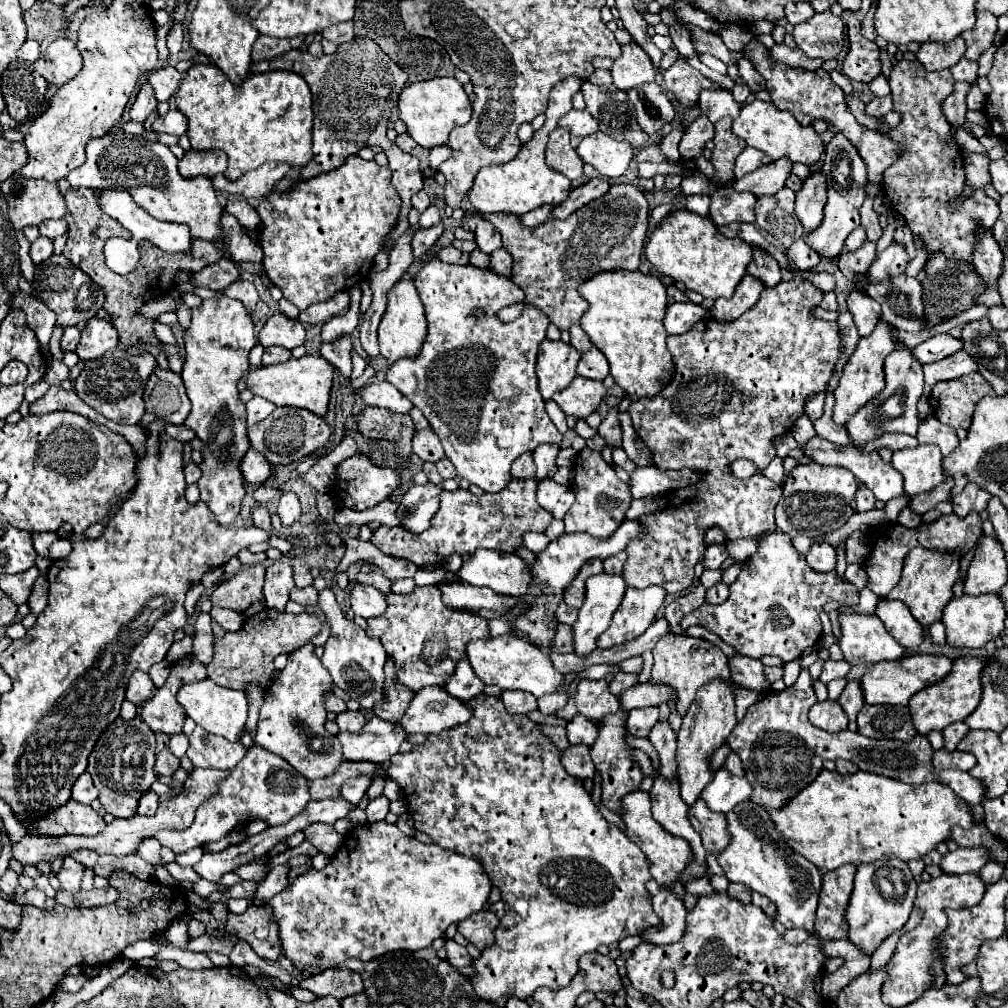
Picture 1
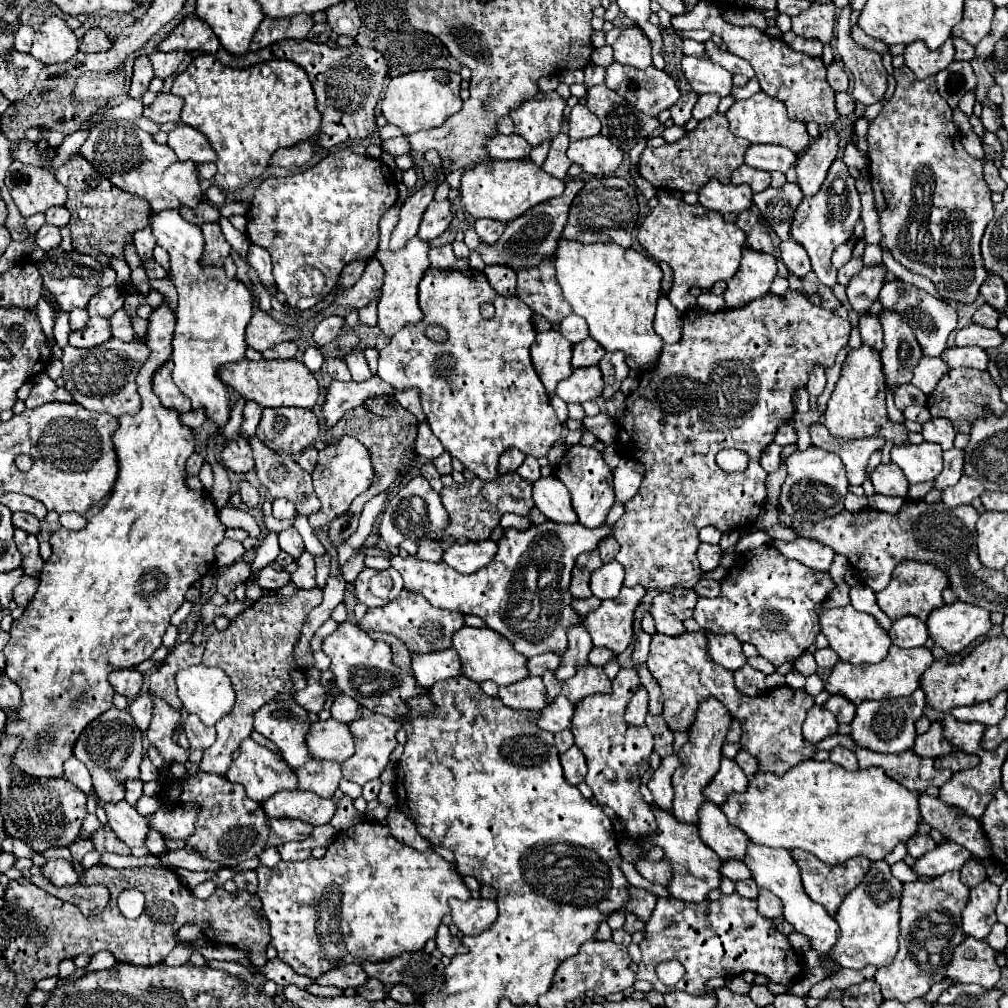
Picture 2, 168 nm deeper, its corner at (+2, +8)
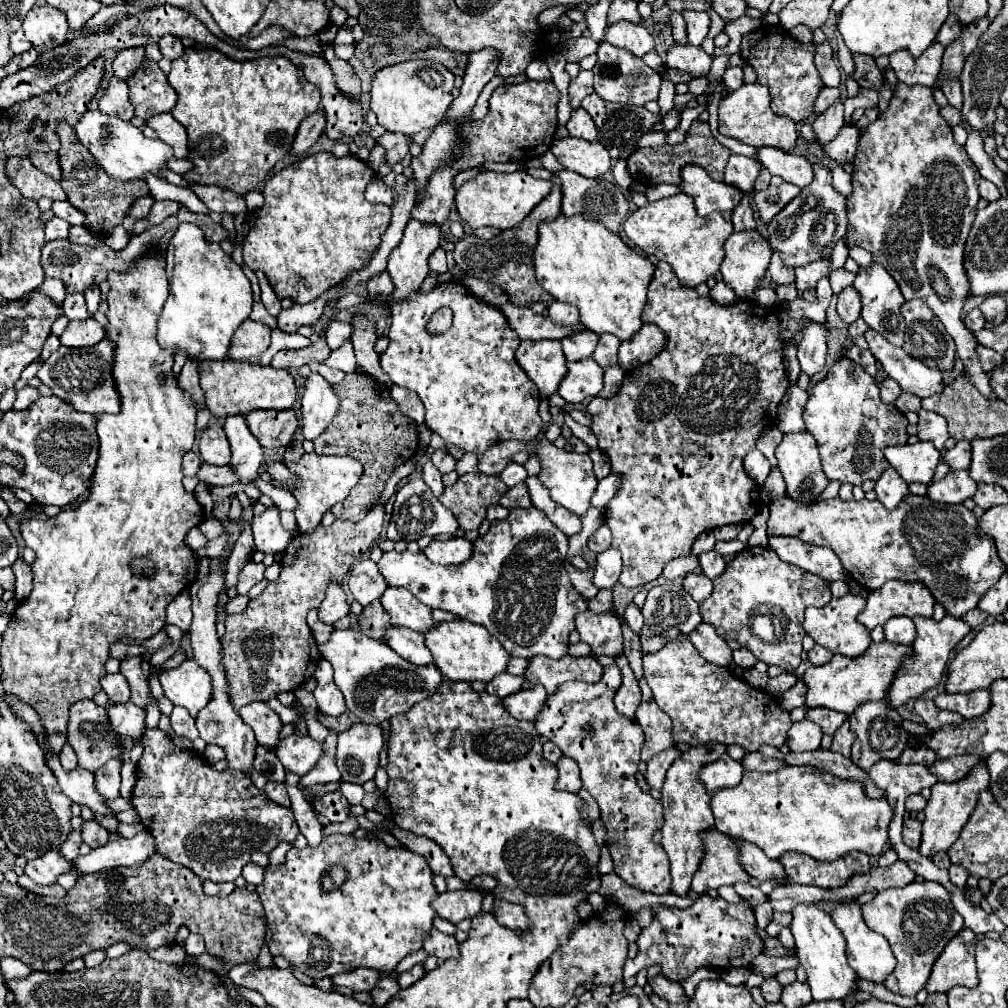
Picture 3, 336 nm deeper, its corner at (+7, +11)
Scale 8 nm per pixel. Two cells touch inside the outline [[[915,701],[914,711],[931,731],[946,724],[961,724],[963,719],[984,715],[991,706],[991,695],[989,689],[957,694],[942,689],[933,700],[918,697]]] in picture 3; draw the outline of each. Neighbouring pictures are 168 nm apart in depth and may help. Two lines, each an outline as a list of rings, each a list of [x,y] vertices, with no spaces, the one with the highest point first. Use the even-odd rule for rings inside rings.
[[[942,689],[933,702],[937,708],[958,712],[963,719],[972,719],[984,715],[984,712],[989,710],[991,695],[989,689],[957,694],[950,694]]]
[[[918,697],[915,701],[914,711],[922,718],[922,723],[929,731],[937,730],[946,724],[961,724],[963,720],[958,712],[937,708],[931,699]]]

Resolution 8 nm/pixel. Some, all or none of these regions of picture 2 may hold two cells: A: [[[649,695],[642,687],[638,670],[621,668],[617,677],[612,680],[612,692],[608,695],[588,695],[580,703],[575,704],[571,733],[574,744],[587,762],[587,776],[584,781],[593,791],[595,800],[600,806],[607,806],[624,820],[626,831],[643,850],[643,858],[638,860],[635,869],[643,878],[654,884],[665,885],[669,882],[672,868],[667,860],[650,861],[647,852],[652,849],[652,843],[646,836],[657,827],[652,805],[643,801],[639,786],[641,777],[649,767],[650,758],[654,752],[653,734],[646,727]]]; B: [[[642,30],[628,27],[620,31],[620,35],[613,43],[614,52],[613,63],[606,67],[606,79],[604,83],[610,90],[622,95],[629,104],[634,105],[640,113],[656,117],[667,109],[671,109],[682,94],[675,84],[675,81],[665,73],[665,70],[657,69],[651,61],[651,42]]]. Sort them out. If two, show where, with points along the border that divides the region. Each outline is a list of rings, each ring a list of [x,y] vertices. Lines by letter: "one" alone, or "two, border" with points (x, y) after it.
A: two, border (641, 685), (631, 695), (623, 718), (631, 724), (645, 725)
B: two, border (613, 60), (634, 68), (642, 69), (651, 65)

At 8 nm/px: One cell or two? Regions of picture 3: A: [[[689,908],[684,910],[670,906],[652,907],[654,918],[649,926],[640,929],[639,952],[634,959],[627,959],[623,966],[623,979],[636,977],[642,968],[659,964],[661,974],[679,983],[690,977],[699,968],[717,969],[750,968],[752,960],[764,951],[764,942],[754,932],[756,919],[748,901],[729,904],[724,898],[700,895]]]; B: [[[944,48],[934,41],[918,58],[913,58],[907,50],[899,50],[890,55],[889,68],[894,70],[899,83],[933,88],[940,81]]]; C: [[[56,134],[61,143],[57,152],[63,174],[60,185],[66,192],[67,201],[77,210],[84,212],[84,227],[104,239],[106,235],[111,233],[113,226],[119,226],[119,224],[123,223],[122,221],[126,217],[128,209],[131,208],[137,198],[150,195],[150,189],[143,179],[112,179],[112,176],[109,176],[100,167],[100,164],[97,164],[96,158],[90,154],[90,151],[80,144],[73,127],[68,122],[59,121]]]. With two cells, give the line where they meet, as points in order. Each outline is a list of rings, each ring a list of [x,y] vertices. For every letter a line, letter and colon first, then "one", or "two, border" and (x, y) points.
A: one
B: one
C: one

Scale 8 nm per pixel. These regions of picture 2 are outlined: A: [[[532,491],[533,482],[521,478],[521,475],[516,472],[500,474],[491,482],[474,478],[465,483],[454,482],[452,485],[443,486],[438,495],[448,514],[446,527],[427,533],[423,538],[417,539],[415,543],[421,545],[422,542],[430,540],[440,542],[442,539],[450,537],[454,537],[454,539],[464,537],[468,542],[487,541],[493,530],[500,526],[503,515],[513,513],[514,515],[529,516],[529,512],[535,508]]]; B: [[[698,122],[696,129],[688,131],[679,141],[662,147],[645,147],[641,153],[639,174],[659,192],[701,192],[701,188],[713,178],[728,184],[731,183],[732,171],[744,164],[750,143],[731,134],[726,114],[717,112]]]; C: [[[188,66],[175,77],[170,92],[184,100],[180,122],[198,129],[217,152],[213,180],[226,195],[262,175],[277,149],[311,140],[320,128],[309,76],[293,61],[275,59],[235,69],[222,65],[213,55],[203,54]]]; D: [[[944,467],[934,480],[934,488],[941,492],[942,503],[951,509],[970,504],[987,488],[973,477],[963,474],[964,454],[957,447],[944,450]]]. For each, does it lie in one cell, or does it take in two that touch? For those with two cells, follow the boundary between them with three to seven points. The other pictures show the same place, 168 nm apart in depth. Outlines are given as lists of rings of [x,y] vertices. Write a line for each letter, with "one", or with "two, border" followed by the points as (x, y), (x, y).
A: one
B: one
C: one
D: two, border (964, 474), (954, 484), (940, 491)

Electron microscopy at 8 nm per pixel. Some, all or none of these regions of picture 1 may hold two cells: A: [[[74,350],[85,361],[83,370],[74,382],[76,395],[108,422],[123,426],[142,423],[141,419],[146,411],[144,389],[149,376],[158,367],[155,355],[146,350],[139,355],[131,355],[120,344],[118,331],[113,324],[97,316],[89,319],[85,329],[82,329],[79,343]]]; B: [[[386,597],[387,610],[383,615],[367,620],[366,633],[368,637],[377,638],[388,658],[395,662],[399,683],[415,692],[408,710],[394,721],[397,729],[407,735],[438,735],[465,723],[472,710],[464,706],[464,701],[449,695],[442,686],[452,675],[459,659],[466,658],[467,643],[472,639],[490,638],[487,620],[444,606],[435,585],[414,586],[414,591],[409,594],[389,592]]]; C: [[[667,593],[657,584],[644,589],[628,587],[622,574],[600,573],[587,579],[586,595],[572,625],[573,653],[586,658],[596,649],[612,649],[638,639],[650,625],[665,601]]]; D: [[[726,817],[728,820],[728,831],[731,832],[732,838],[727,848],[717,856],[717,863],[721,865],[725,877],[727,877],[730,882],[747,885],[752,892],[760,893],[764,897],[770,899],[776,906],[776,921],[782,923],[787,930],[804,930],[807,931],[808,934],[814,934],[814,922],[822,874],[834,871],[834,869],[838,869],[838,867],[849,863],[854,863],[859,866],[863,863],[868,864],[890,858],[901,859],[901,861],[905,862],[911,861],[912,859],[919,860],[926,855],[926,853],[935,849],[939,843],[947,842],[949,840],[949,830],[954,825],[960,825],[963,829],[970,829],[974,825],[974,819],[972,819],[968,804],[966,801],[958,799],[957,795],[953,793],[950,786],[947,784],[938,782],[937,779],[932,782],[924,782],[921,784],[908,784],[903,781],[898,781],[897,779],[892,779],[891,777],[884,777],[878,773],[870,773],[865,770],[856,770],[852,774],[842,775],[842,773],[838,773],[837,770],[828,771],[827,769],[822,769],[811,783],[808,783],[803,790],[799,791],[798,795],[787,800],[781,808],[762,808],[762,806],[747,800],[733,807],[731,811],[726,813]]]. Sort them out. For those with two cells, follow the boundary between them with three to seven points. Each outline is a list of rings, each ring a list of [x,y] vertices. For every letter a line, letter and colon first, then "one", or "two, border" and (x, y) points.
A: two, border (120, 344), (110, 348), (96, 358), (85, 361)
B: two, border (441, 686), (427, 685), (415, 692)
C: two, border (628, 587), (612, 613), (608, 626), (596, 638), (595, 644), (598, 647)
D: two, border (766, 808), (766, 813), (783, 841), (796, 854), (806, 858), (822, 873)

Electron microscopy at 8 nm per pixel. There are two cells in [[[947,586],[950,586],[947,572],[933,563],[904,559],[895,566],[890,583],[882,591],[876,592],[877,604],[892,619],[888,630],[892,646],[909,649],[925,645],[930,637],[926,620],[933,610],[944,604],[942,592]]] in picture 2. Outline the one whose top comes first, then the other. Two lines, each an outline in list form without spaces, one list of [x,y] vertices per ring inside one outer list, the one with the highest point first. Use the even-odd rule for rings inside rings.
[[[904,559],[904,562],[895,566],[887,587],[876,592],[876,600],[889,619],[897,620],[905,615],[914,615],[926,622],[930,613],[944,604],[942,592],[947,586],[950,586],[949,576],[941,567],[937,567],[933,563],[913,562],[911,559]]]
[[[905,615],[892,620],[888,633],[892,646],[904,649],[922,647],[930,637],[926,622],[914,615]]]

